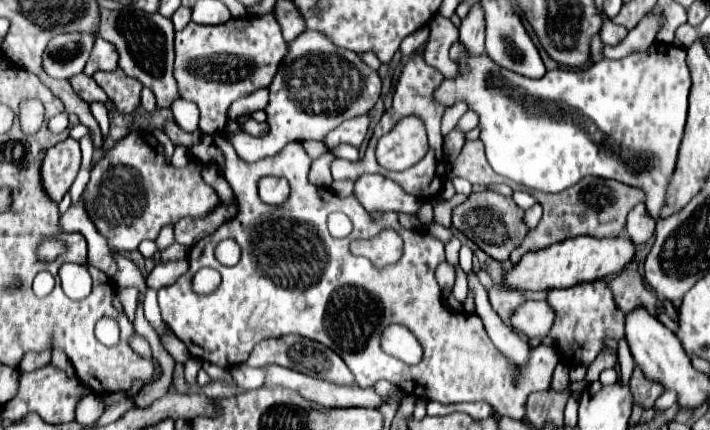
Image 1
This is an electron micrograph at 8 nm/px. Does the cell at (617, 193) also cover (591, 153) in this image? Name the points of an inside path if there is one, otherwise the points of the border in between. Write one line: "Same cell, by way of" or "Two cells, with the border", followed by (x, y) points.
Two cells, with the border (528, 190), (557, 194), (576, 185), (585, 177), (595, 176), (620, 181), (625, 185), (641, 189), (641, 191), (645, 192), (644, 202)

